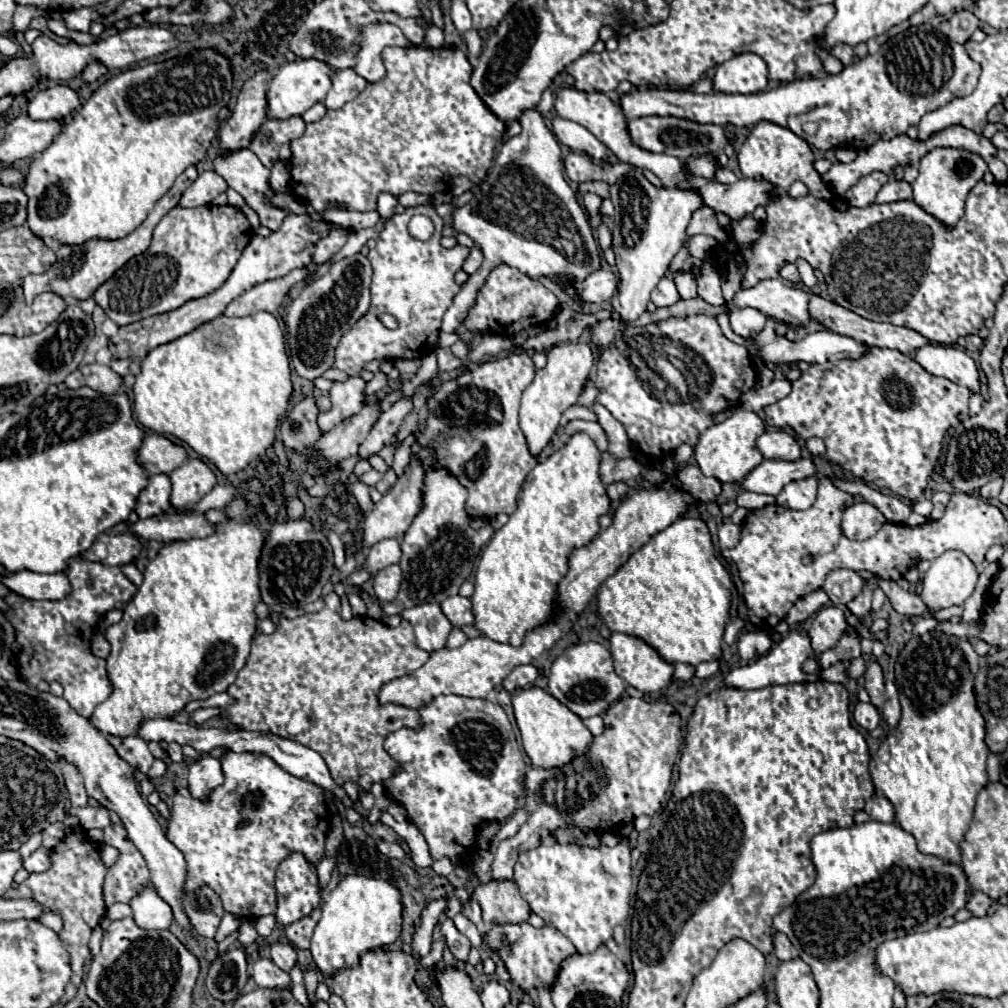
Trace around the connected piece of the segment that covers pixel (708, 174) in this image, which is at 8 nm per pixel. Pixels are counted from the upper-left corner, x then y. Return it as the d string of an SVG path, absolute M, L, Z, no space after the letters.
M699 156L699 158L689 158L683 162L683 166L687 166L687 170L691 170L691 174L699 176L699 178L715 178L715 170L717 170L717 162L713 156Z

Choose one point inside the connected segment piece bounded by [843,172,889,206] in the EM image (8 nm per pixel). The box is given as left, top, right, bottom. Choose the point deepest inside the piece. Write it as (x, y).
(863, 193)

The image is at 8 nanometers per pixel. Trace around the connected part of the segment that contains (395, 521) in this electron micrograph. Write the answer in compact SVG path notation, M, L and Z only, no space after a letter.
M415 458L407 464L405 474L401 474L397 478L397 482L387 490L387 494L383 494L383 498L375 504L373 512L369 512L365 516L365 534L363 534L363 546L373 546L385 538L401 538L407 528L411 526L415 514L419 514L419 510L423 508L423 466L419 466L419 462L415 462Z

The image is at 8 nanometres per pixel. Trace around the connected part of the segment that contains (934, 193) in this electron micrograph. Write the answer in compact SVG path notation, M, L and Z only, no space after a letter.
M935 148L929 154L925 154L919 162L919 176L911 184L913 186L913 200L925 212L933 214L943 224L953 226L963 216L967 192L983 178L985 170L987 170L987 164L977 154L957 150L957 148Z

